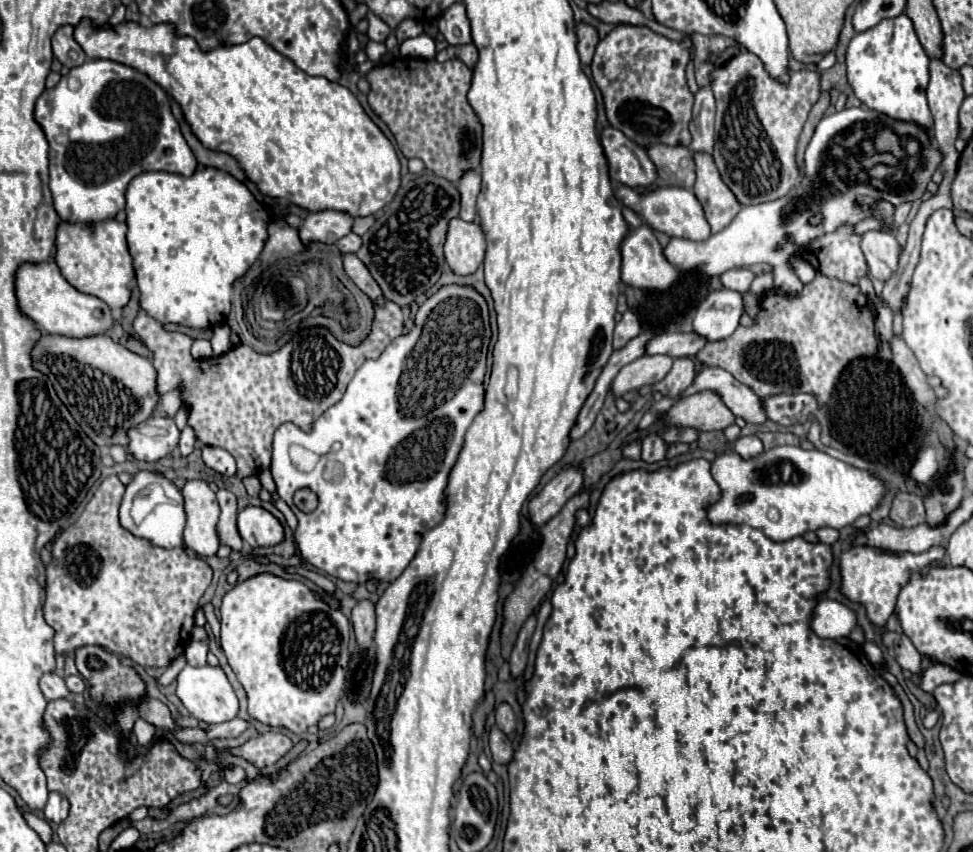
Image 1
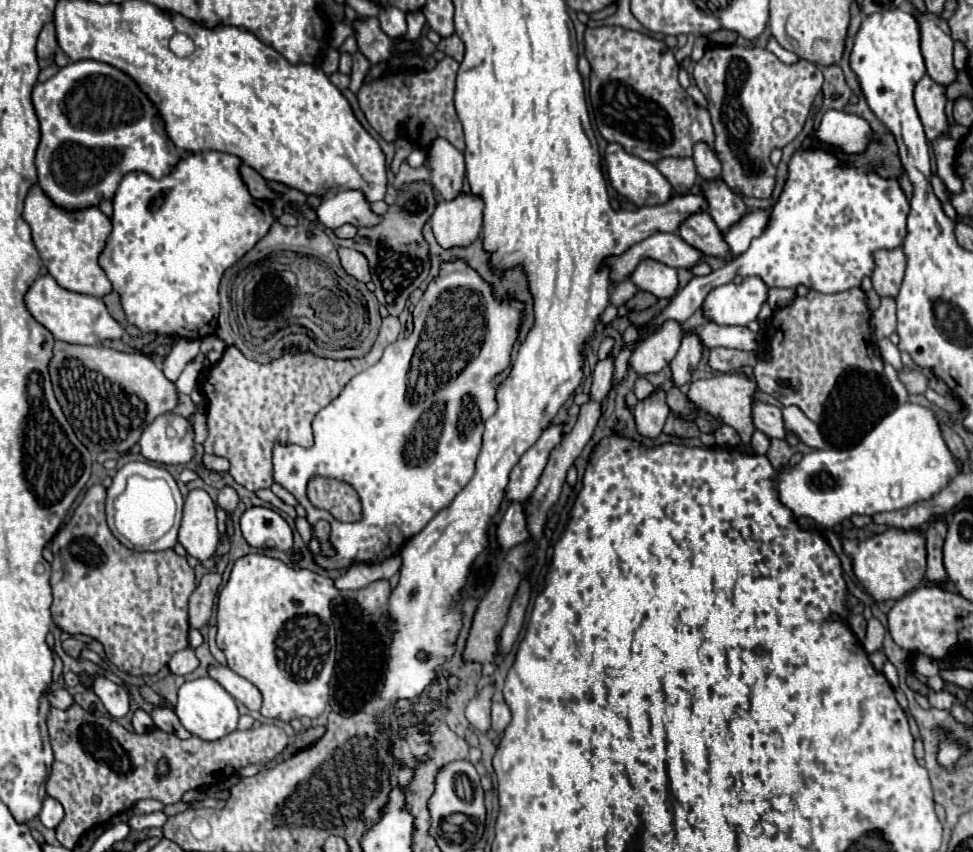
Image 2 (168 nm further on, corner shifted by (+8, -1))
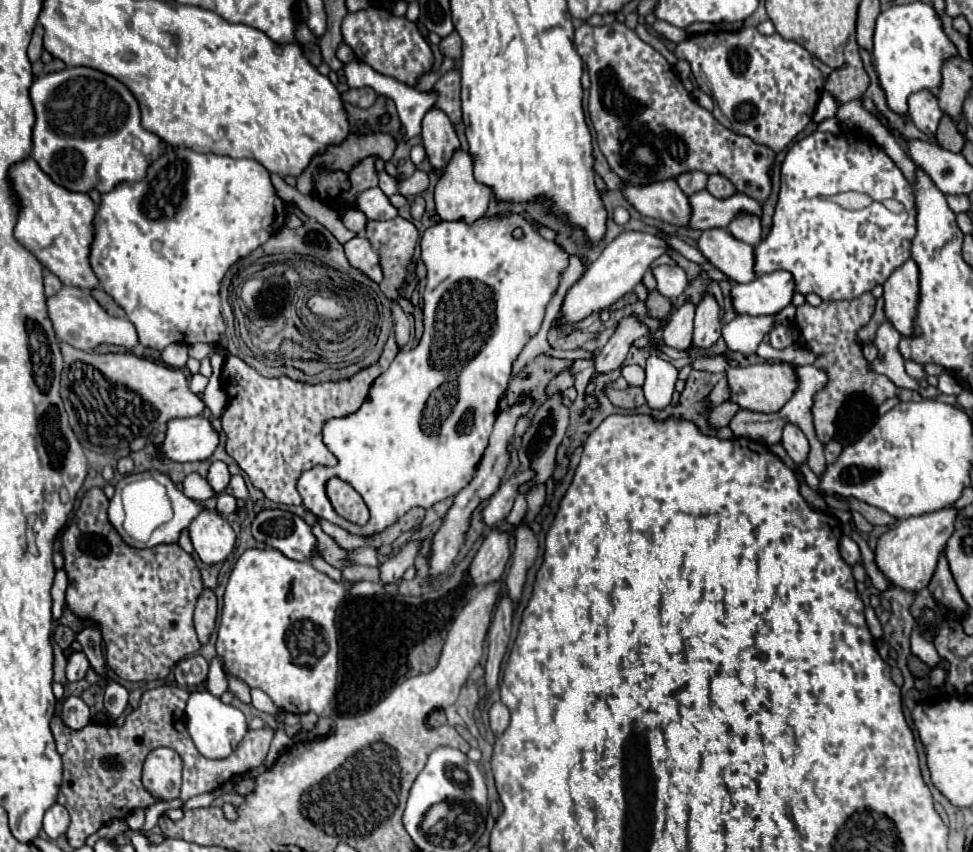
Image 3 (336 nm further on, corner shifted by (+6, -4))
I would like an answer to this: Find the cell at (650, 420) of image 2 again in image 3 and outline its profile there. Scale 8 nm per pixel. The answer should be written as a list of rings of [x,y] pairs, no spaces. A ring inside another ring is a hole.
[[[651,356],[645,366],[647,378],[645,378],[645,400],[651,410],[665,410],[671,404],[673,388],[677,382],[677,370],[669,364],[663,362],[661,358]]]

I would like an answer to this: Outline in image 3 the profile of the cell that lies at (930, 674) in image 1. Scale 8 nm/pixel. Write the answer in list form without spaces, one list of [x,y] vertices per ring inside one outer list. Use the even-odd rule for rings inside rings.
[[[943,508],[931,514],[921,514],[921,516],[899,520],[895,528],[885,532],[877,540],[877,548],[875,548],[875,564],[883,572],[883,576],[893,586],[907,590],[907,592],[919,592],[921,588],[925,588],[935,572],[939,554],[943,552],[945,542],[949,540],[953,532],[955,514],[957,510]]]

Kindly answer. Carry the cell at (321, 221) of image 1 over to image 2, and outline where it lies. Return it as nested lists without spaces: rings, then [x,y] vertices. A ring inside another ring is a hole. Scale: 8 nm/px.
[[[351,189],[327,195],[323,203],[317,207],[317,217],[329,229],[337,229],[345,223],[353,223],[355,227],[369,227],[383,219],[383,215],[373,213],[371,203],[367,203],[363,191]]]

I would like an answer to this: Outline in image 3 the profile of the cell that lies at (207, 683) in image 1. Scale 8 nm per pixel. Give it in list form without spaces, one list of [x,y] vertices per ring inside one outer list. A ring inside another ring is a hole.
[[[209,690],[193,692],[189,696],[187,708],[185,708],[185,718],[187,718],[189,736],[193,738],[197,750],[205,758],[225,758],[225,756],[229,756],[233,752],[233,748],[241,742],[241,738],[247,732],[245,714],[239,708],[221,702],[221,698],[213,696]]]

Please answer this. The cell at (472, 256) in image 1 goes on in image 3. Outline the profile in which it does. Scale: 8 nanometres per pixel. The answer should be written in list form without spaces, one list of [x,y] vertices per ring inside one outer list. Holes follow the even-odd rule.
[[[457,150],[453,154],[447,170],[439,178],[437,188],[435,188],[435,210],[437,210],[437,216],[443,222],[461,220],[465,224],[473,224],[473,222],[477,222],[479,218],[485,216],[489,200],[491,200],[491,190],[487,186],[481,186],[473,178],[473,162],[471,162],[469,154],[463,152],[463,150]]]

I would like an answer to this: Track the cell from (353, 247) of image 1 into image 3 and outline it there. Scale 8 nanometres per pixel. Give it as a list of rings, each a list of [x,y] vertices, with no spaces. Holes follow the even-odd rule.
[[[349,208],[349,210],[343,214],[343,224],[345,224],[347,230],[361,234],[361,232],[365,232],[367,218],[365,218],[365,214],[361,214],[361,210],[357,210],[357,208]]]

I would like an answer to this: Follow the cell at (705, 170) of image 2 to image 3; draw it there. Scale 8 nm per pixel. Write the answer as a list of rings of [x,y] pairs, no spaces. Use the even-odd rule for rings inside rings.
[[[709,174],[707,190],[709,190],[715,198],[729,198],[729,196],[735,194],[735,186],[733,186],[723,174]]]

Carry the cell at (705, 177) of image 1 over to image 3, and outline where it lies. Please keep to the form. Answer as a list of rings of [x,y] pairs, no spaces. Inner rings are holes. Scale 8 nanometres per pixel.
[[[739,212],[727,226],[727,230],[741,242],[747,242],[751,246],[755,246],[761,240],[761,224],[759,224],[759,216],[755,214],[747,214],[747,212]]]

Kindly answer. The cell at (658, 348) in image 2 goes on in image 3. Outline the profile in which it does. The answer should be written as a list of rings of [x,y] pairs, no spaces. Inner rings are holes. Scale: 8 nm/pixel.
[[[691,302],[677,308],[675,314],[669,316],[663,328],[661,342],[675,350],[689,350],[691,334],[693,334],[693,314],[695,314],[695,306]]]

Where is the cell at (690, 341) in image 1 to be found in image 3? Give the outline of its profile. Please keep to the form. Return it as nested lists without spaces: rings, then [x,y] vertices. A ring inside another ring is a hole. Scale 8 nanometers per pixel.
[[[795,306],[783,308],[775,316],[765,316],[765,318],[749,318],[749,316],[737,316],[731,322],[723,324],[723,340],[731,352],[741,352],[745,356],[755,354],[759,342],[767,332],[773,330],[775,324],[793,324],[793,314]]]

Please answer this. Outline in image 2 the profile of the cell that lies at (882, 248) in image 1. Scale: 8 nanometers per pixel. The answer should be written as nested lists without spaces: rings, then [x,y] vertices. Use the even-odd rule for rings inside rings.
[[[893,249],[893,251],[877,251],[875,253],[875,271],[871,275],[873,287],[879,293],[879,297],[897,297],[899,287],[905,275],[905,265],[907,259],[903,255],[903,249]]]

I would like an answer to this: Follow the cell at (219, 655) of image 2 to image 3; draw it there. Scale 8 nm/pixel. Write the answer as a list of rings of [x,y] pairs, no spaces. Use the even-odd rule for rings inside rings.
[[[225,670],[225,676],[227,676],[227,682],[229,682],[229,690],[231,690],[241,702],[249,702],[249,700],[251,700],[251,696],[249,696],[249,686],[247,686],[243,680],[231,676],[227,670]]]

